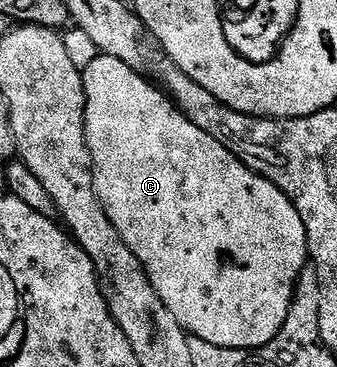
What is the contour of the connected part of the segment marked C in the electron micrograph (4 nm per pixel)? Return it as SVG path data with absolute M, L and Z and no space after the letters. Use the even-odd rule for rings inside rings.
M97 55L83 71L81 81L85 87L85 137L89 157L93 159L97 197L107 218L111 218L111 226L115 226L115 230L119 230L119 238L127 242L127 250L139 258L143 270L149 275L151 286L155 286L155 294L163 298L163 306L175 314L175 322L179 322L179 326L190 336L203 338L203 342L211 342L211 346L251 349L271 342L275 334L279 334L283 322L287 322L293 291L297 289L297 280L309 260L307 230L303 226L303 218L299 218L299 210L295 210L292 202L266 176L253 172L243 161L235 158L235 154L231 154L223 142L215 142L207 130L199 130L199 126L188 120L156 84L131 70L131 66L119 62L119 58Z

